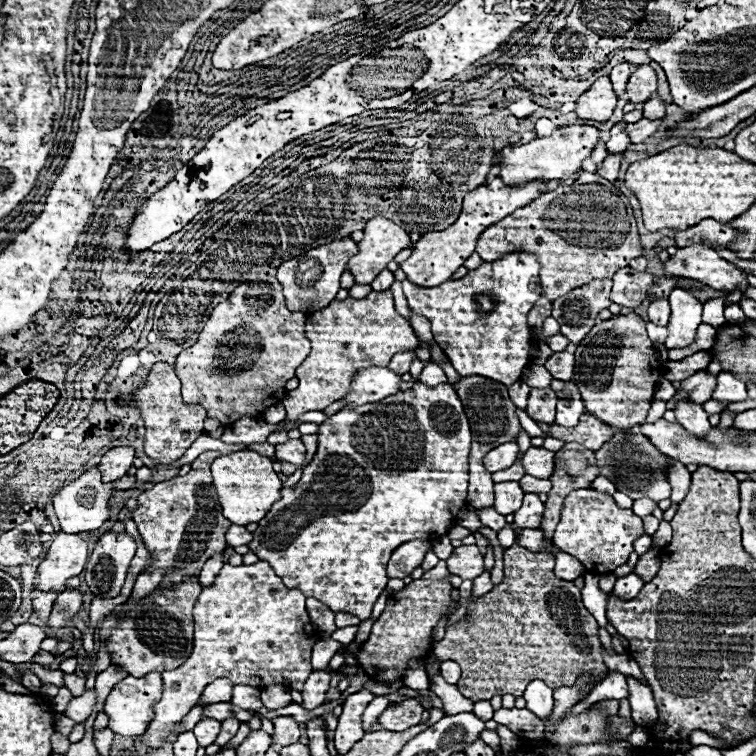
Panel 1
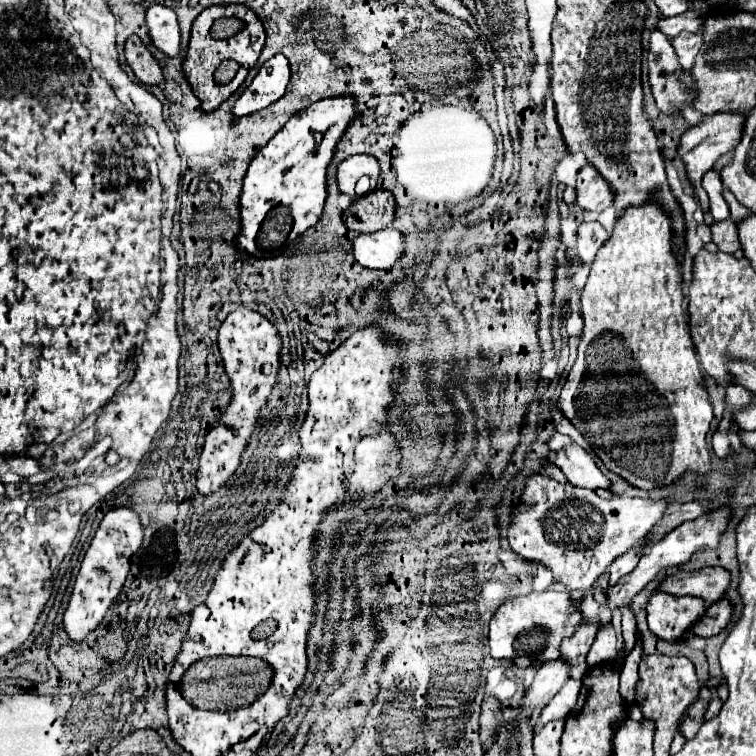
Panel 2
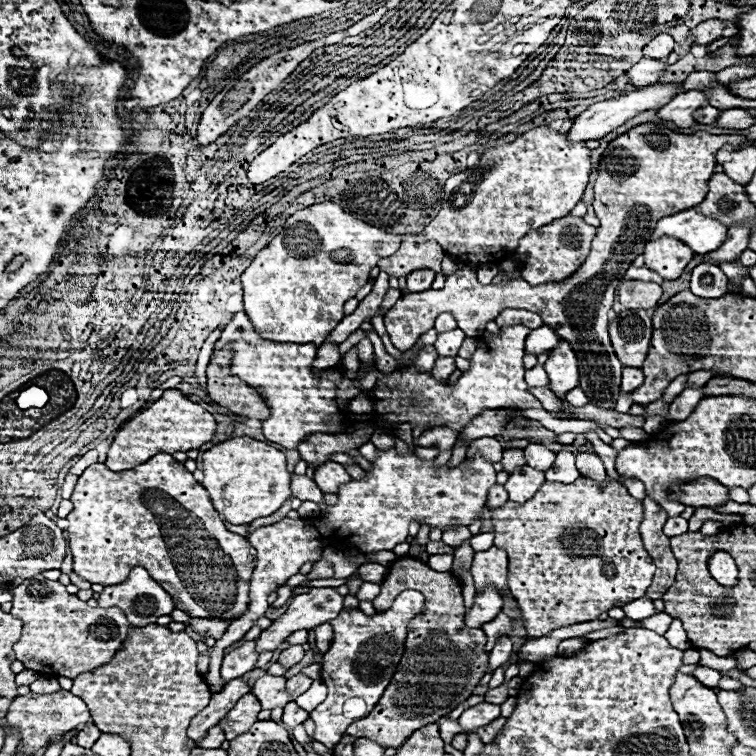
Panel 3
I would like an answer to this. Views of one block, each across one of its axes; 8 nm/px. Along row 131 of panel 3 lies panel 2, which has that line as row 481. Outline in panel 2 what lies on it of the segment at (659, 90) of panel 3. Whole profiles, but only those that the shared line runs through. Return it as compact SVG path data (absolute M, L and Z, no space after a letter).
M572 444L560 452L556 452L554 464L566 474L570 484L590 488L590 490L610 490L612 482L600 472L594 458L580 448L578 444Z

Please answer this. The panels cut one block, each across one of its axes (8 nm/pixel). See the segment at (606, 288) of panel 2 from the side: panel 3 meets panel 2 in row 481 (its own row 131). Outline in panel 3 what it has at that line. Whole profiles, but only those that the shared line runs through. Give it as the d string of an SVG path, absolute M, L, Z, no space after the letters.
M654 122L638 124L630 128L626 134L612 140L606 148L606 152L600 158L598 164L598 176L594 182L594 202L592 208L596 216L600 218L600 228L596 232L596 238L592 242L592 252L582 264L578 272L574 272L570 278L562 282L546 282L538 286L530 286L526 280L516 278L508 284L490 284L484 286L477 280L475 269L462 267L462 270L454 272L452 276L446 276L446 286L442 290L424 290L424 292L410 292L404 294L386 314L384 314L384 326L390 334L392 344L404 352L416 344L416 340L434 328L434 322L438 314L450 312L458 326L466 332L466 336L478 338L478 334L484 334L486 324L494 320L504 308L524 308L530 312L536 312L542 316L544 324L548 324L560 340L566 340L572 344L576 356L578 356L578 368L580 368L580 386L586 392L586 396L592 400L592 404L598 404L600 408L612 410L616 400L620 398L620 374L622 364L618 362L610 338L608 338L608 310L612 308L614 290L632 264L632 260L638 256L636 250L642 250L648 242L652 230L656 228L656 222L664 218L666 214L676 214L678 210L688 210L690 206L698 206L708 192L708 180L714 174L716 166L716 152L720 150L718 142L736 142L736 136L712 136L708 132L696 132L696 134L678 134L672 132L666 126L658 126Z

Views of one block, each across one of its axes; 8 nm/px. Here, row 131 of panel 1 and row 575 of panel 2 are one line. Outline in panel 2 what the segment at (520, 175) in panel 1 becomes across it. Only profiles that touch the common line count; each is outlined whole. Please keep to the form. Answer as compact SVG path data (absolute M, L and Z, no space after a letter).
M532 476L528 486L522 492L520 506L514 510L512 526L508 528L508 540L512 550L528 560L538 560L546 568L552 570L554 580L560 582L567 591L572 593L573 599L582 599L582 613L590 622L598 622L599 629L611 621L612 612L608 607L602 606L594 599L592 590L596 578L612 564L616 556L630 550L638 544L646 532L662 518L668 508L668 500L652 500L652 498L628 498L628 496L614 496L612 500L602 500L596 492L578 488L572 484L560 484L548 480L544 476Z

